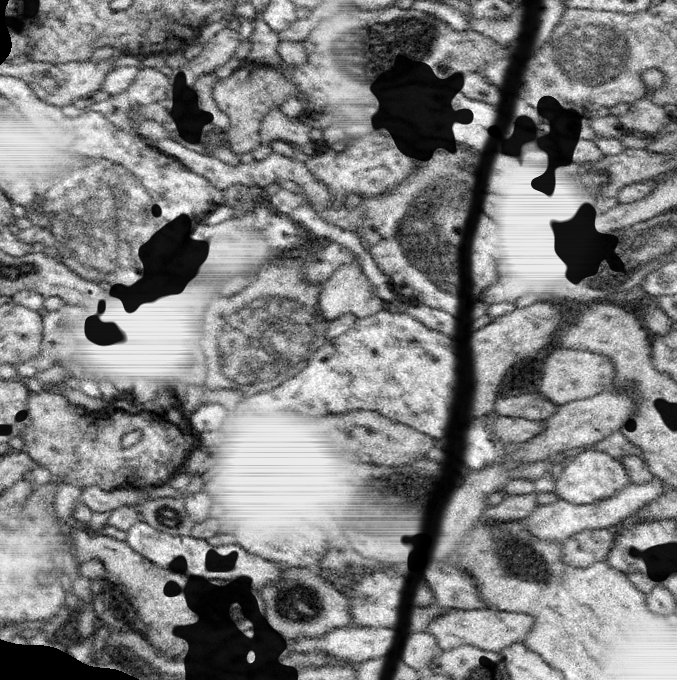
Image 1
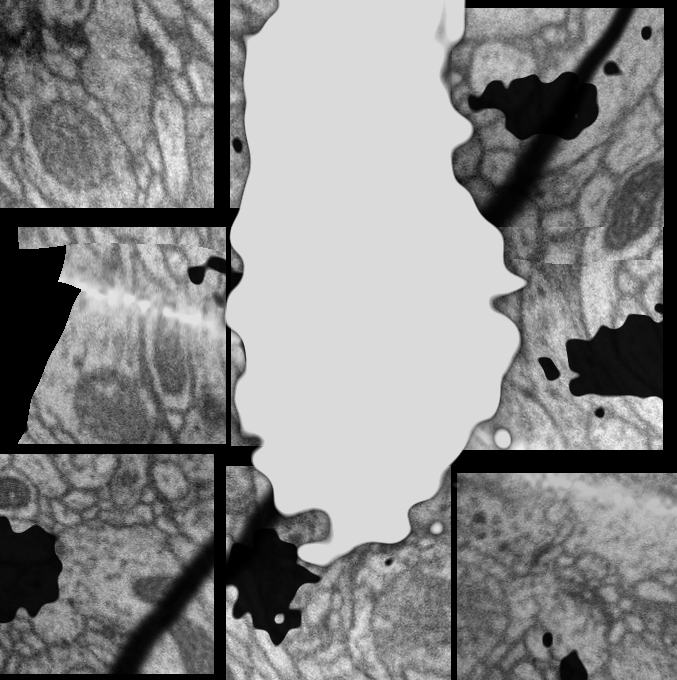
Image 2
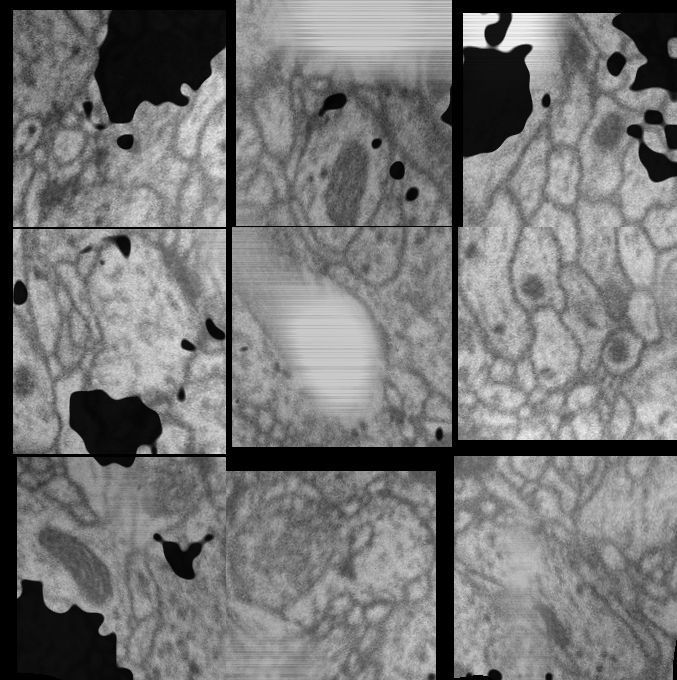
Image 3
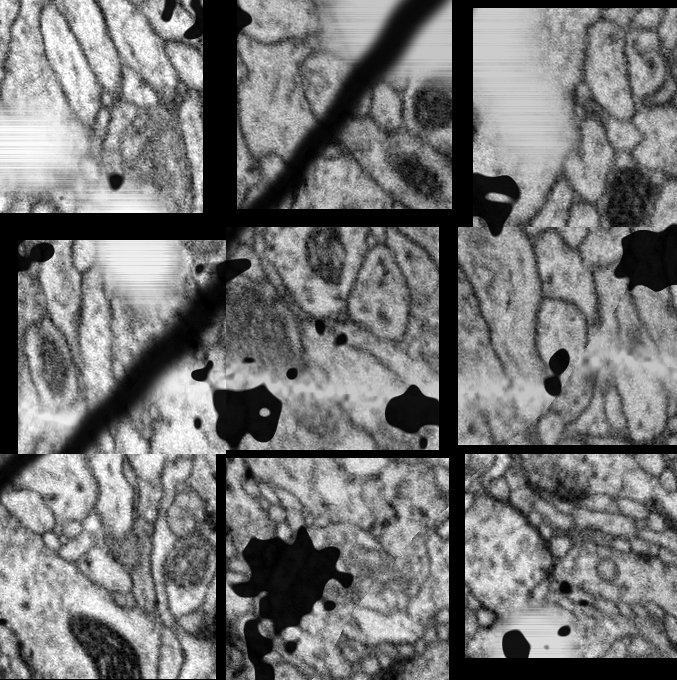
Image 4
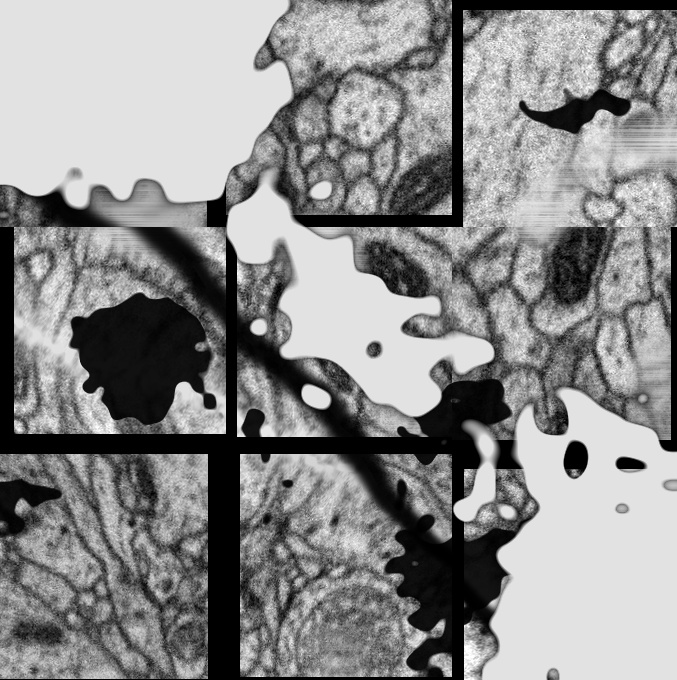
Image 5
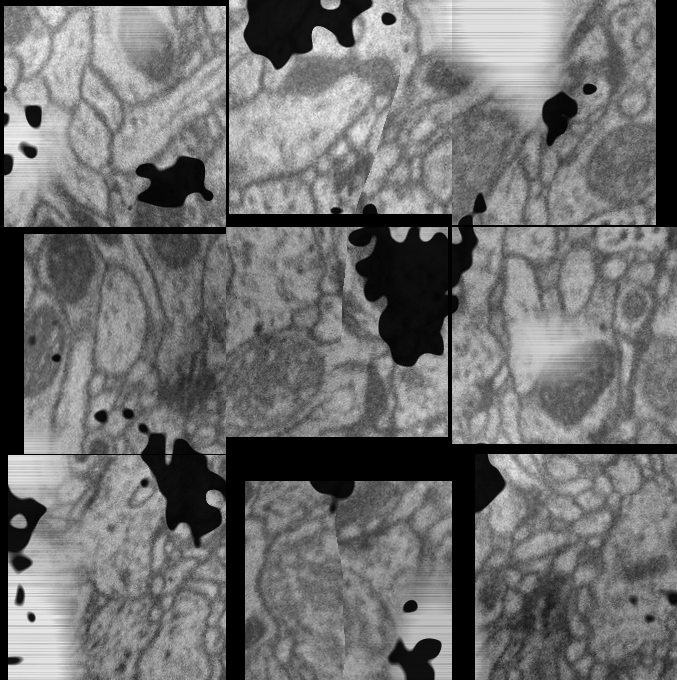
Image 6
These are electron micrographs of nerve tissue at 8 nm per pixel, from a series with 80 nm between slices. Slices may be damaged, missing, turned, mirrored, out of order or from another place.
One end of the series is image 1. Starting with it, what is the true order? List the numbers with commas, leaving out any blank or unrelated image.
1, 6, 2, 5, 4, 3

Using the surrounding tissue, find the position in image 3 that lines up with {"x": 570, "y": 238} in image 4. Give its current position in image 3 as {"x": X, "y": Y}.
{"x": 561, "y": 188}

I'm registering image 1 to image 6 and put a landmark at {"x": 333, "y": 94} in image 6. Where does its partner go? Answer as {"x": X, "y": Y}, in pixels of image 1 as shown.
{"x": 512, "y": 349}

